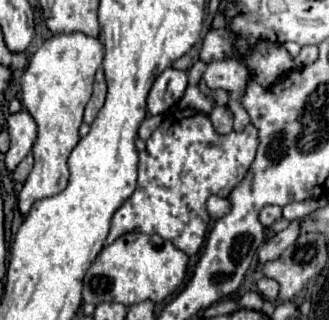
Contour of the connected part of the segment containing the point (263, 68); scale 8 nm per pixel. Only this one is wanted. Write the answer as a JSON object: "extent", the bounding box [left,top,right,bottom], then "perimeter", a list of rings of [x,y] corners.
{"extent":[246,42,296,88],"perimeter":[[[272,42],[256,44],[256,48],[246,56],[246,64],[254,76],[254,82],[264,88],[270,88],[280,82],[282,76],[296,70],[296,62],[290,58],[286,48]]]}

